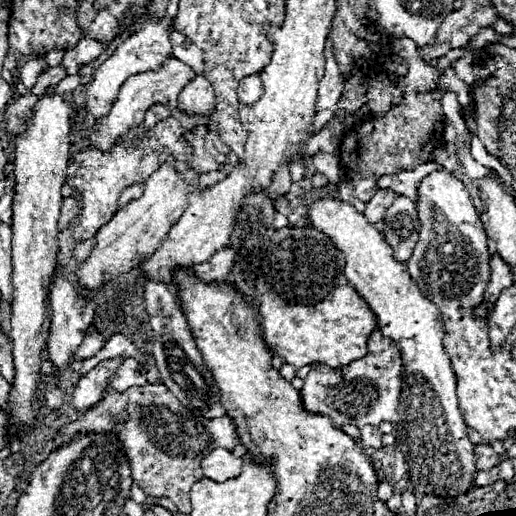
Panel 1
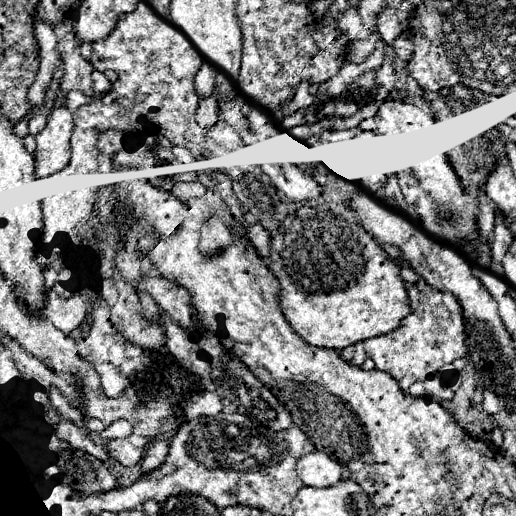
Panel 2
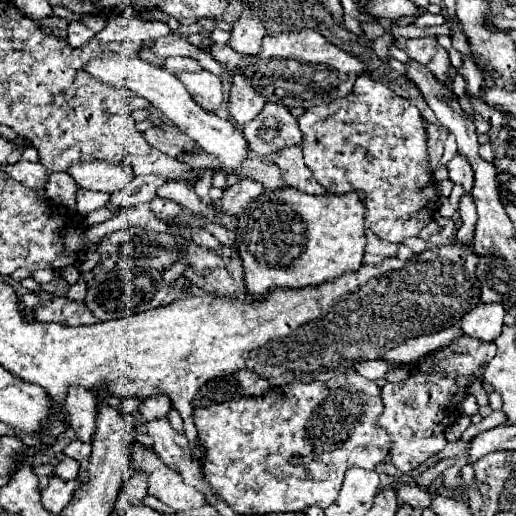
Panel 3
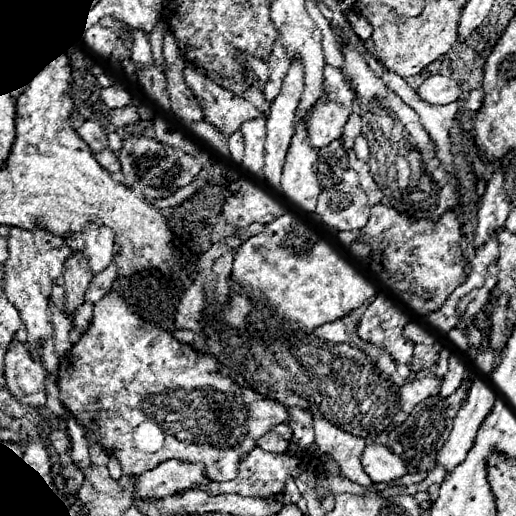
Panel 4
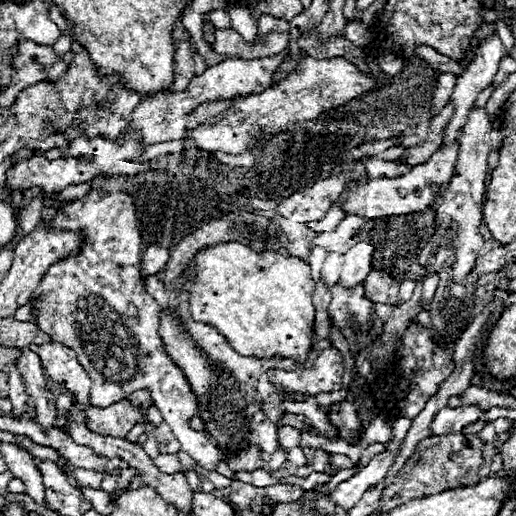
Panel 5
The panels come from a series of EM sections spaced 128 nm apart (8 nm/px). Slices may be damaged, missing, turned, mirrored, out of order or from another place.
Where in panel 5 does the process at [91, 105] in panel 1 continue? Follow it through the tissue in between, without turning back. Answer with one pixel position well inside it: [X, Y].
[82, 86]

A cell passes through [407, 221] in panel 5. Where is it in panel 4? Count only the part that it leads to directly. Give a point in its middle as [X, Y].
[332, 163]

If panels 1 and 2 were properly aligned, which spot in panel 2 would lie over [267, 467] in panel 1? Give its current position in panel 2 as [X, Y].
[355, 454]

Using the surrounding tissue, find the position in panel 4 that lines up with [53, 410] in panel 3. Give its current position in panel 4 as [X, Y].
[18, 197]

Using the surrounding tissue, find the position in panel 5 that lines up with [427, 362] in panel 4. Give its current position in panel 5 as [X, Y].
[298, 455]

